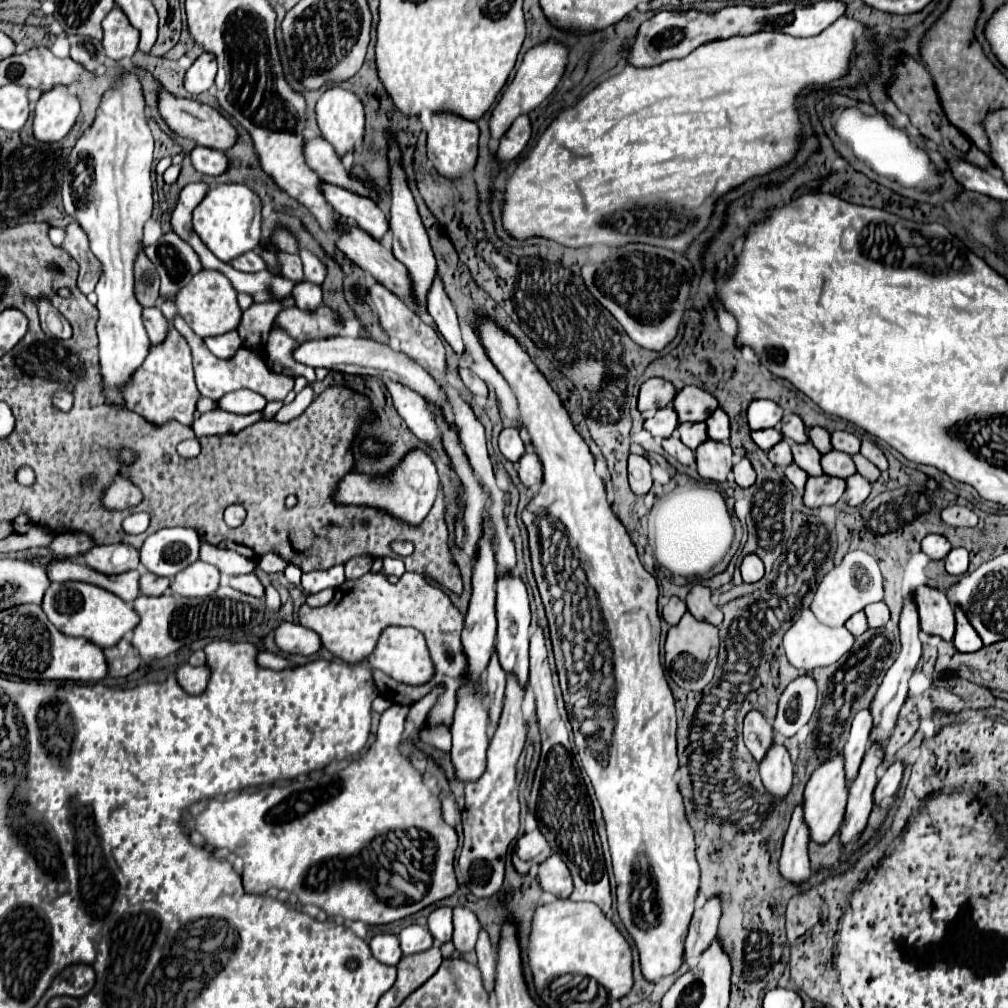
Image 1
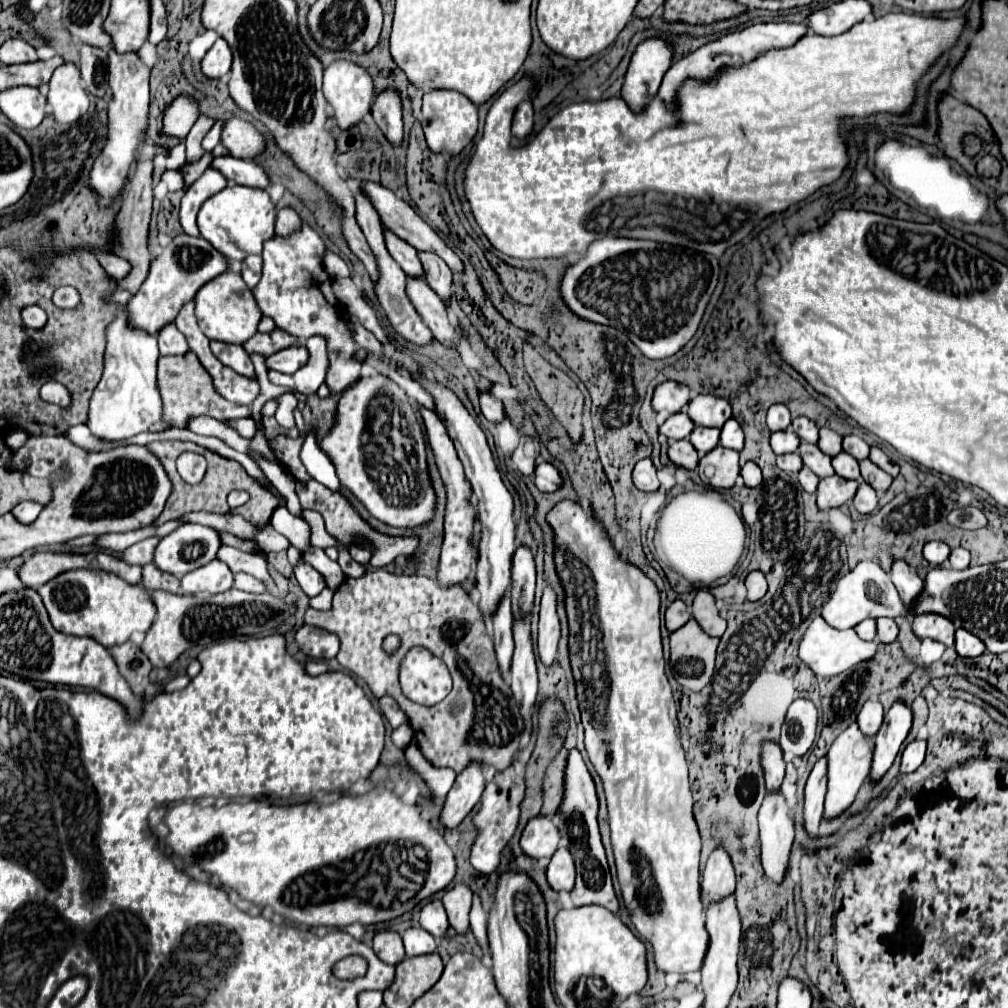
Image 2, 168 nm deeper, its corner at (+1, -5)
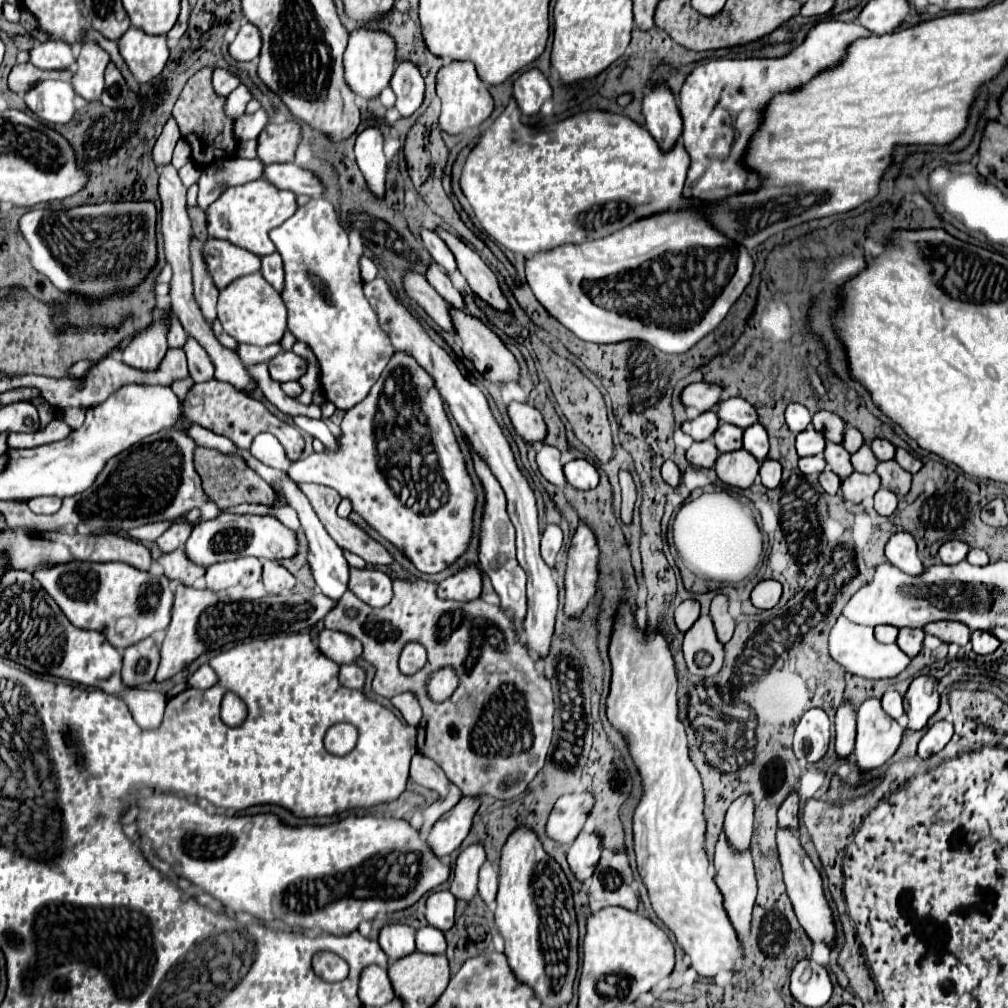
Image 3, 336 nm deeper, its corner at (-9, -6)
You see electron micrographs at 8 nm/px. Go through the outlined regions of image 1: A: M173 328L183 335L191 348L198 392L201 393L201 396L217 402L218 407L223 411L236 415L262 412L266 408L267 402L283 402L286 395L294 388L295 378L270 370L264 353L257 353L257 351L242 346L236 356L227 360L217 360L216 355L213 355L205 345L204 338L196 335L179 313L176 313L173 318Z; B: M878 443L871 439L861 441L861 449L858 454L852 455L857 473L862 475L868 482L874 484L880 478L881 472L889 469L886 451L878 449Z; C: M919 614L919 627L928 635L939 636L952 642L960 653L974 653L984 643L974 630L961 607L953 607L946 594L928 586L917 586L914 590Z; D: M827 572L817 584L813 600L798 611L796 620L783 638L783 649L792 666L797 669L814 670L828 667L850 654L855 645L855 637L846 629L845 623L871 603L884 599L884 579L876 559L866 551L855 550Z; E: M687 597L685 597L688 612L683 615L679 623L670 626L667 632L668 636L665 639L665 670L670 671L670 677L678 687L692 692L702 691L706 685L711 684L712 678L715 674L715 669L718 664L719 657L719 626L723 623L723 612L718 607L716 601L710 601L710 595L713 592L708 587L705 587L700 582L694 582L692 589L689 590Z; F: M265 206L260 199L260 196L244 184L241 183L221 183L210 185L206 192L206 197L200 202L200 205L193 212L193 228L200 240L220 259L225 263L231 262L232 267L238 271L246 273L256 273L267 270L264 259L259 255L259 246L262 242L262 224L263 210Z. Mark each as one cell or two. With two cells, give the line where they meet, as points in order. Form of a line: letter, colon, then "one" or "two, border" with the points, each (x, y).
A: two, border (217, 402), (226, 393), (241, 388), (248, 388), (257, 392), (266, 402)
B: two, border (858, 452), (870, 461), (881, 471)
C: two, border (954, 607), (954, 633), (952, 641)
D: two, border (807, 606), (825, 624), (829, 626), (844, 626)
E: two, border (688, 612), (698, 620), (718, 626)
F: two, border (258, 248), (243, 252), (231, 262)

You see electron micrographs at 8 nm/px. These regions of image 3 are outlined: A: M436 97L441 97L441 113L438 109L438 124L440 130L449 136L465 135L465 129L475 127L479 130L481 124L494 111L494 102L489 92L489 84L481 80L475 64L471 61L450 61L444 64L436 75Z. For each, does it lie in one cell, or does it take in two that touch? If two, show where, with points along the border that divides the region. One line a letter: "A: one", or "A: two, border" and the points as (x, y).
A: one

